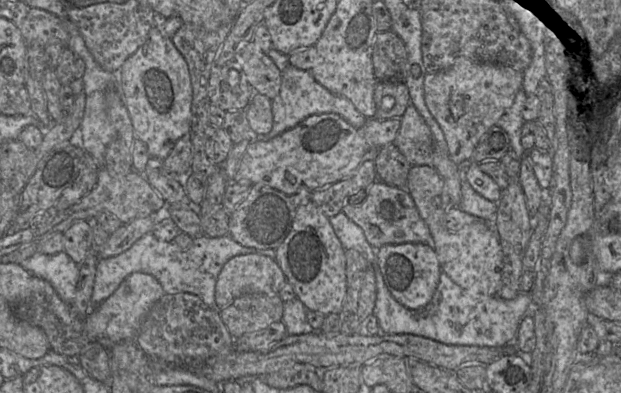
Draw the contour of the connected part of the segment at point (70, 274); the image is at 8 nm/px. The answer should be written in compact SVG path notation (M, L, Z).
M66 252L52 255L37 253L24 260L21 265L34 276L48 281L58 296L72 305L80 269Z

